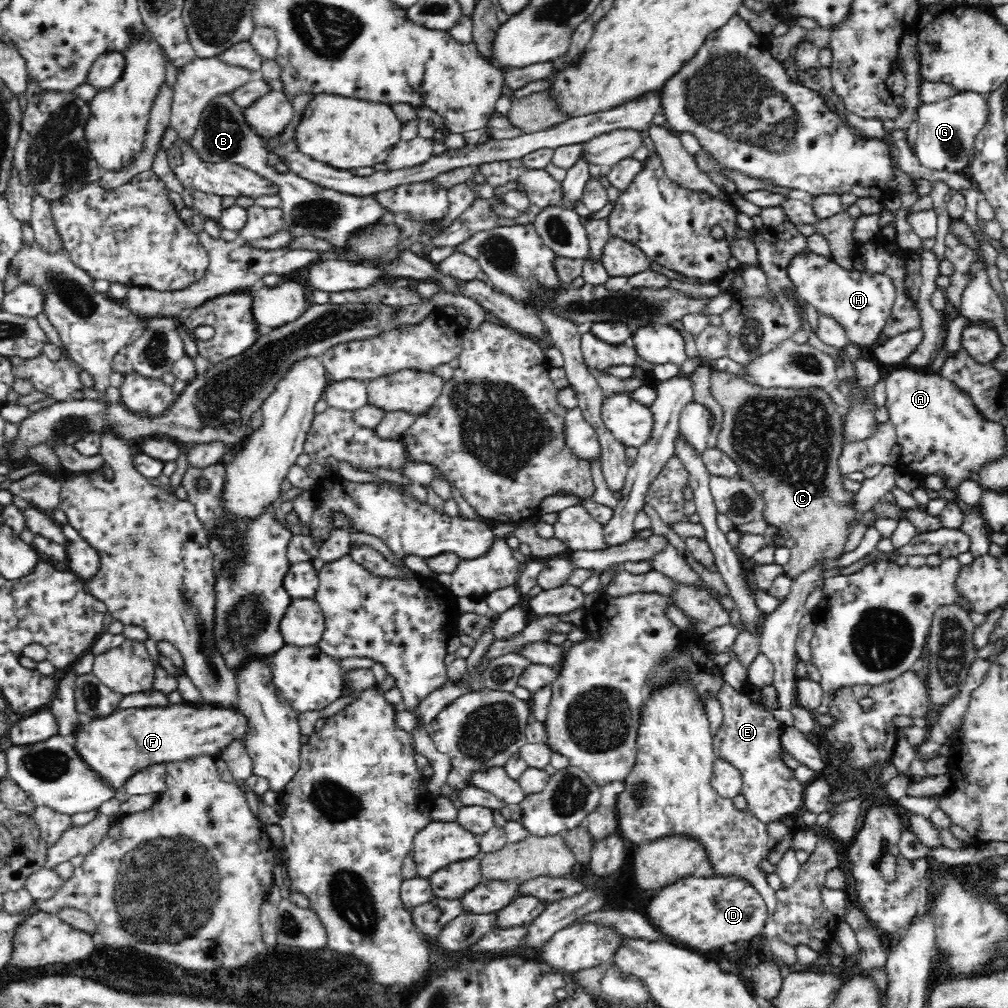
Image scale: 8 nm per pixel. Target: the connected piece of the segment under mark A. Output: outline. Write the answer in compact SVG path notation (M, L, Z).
M904 367L892 371L884 381L887 392L885 407L889 410L889 421L895 426L897 443L902 446L901 457L894 466L896 472L921 477L939 475L945 479L944 487L956 490L963 481L969 480L970 470L976 473L982 464L1004 456L1004 427L986 421L974 407L972 399L943 376Z

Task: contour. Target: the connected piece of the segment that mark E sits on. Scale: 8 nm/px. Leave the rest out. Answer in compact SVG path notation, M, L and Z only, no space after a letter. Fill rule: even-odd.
M724 679L721 683L721 688L717 690L716 699L721 704L723 722L713 738L714 754L718 759L729 762L740 771L743 782L740 794L746 799L747 810L765 825L780 821L782 816L796 812L802 806L806 785L794 778L794 768L786 763L786 752L781 743L781 736L787 726L776 720L763 701L760 704L752 702L752 698L749 696L752 686L749 682L746 687L748 692L736 692Z

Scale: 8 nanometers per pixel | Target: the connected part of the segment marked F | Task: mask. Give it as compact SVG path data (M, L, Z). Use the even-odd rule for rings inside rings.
M188 704L167 707L117 709L104 717L84 719L72 730L72 748L80 762L93 774L109 783L114 792L136 772L152 764L184 760L184 756L218 758L220 748L237 737L245 738L244 715L238 712L216 712L217 708L194 708Z

